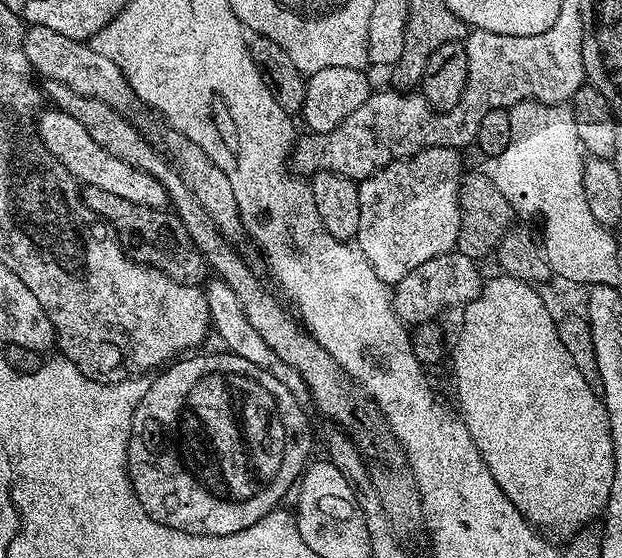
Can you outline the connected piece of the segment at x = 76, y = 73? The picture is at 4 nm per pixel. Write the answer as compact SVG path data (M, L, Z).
M28 25L23 32L23 47L32 71L40 79L65 84L65 88L71 88L86 98L96 98L120 112L127 112L131 102L136 101L121 68L117 68L107 56L101 56L86 41L61 36L61 32L53 32L53 28Z

